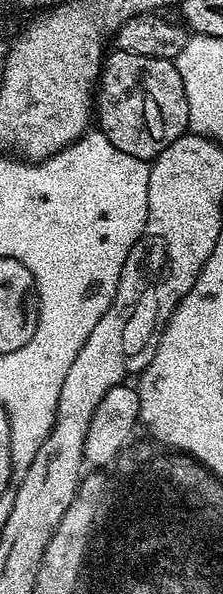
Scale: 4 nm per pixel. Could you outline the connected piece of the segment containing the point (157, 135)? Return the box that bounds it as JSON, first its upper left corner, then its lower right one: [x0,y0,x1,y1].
[92,48,190,163]

